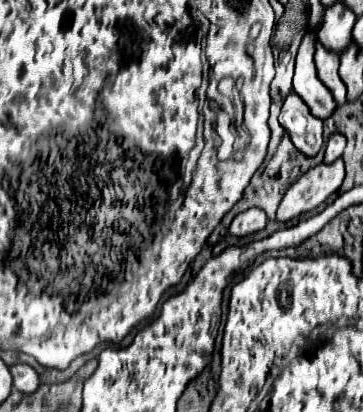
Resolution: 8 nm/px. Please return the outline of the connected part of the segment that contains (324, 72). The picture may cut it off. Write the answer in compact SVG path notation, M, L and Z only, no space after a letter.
M318 44L314 62L316 62L318 78L320 78L322 84L332 92L336 104L338 104L338 106L346 104L346 86L344 86L344 82L342 82L342 78L340 78L340 74L338 74L338 64L340 64L338 54L328 52L326 48L322 48L322 46Z

